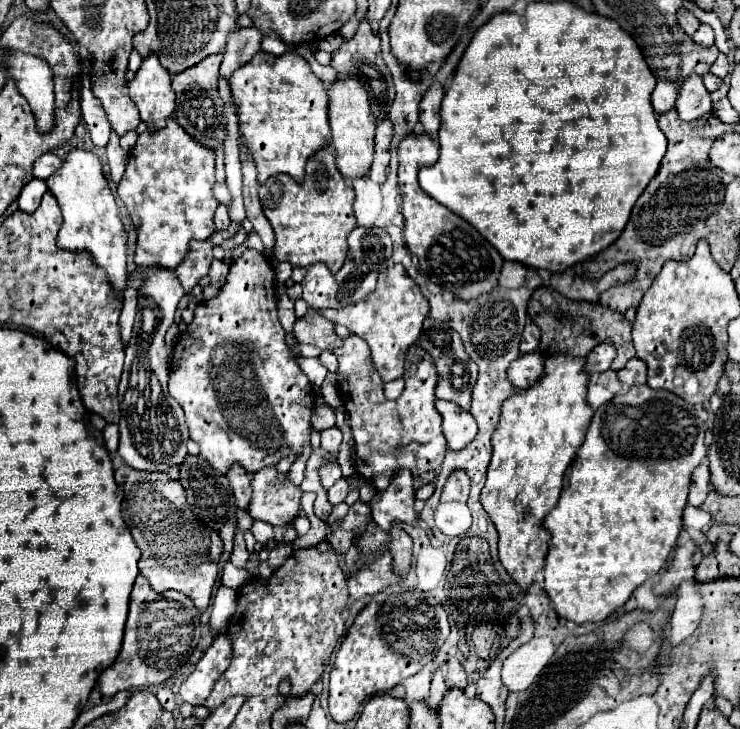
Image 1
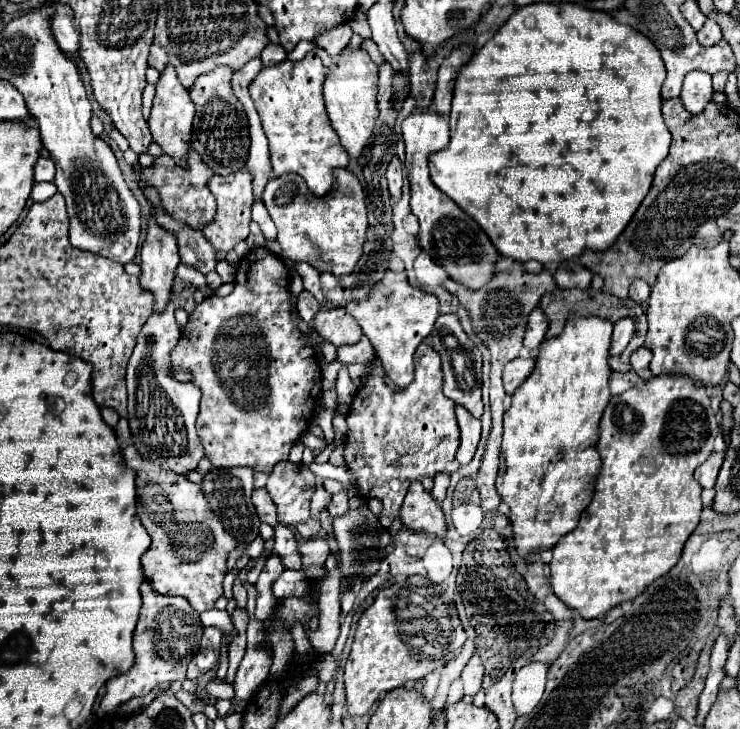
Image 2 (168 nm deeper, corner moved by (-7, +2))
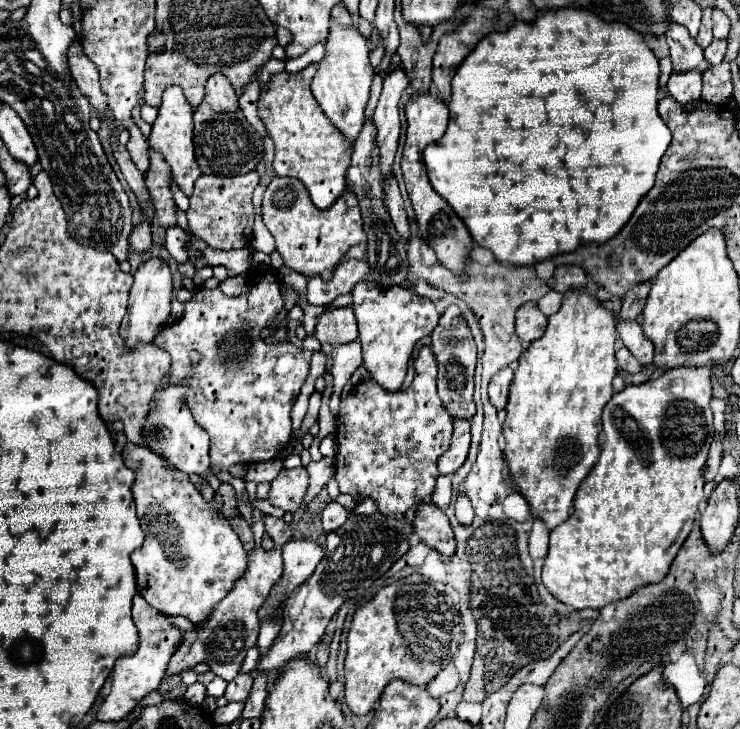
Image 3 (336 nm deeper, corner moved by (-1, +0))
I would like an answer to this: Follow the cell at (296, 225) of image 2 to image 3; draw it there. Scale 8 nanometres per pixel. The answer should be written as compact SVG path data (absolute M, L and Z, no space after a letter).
M275 176L263 194L263 222L265 222L267 230L271 232L271 236L275 238L275 248L283 256L285 264L309 278L319 276L323 280L331 280L333 270L339 264L343 264L351 258L363 258L363 252L365 252L365 232L363 232L361 212L359 212L357 198L353 196L351 190L345 190L331 208L319 210L311 202L311 198L299 198L299 180Z

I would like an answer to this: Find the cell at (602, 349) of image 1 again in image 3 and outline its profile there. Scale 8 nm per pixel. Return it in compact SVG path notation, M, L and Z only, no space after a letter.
M645 282L641 286L635 286L621 302L621 310L619 310L619 320L635 320L637 314L641 314L647 294L649 294L651 282Z

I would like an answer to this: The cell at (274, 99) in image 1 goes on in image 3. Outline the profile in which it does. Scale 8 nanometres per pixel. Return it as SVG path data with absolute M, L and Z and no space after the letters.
M309 64L297 74L275 74L259 96L259 116L275 146L273 172L277 176L293 176L301 180L309 190L313 204L325 210L345 190L345 170L349 168L353 146L345 136L341 136L341 132L337 132L337 128L333 128L313 98L309 84L315 72L317 64Z

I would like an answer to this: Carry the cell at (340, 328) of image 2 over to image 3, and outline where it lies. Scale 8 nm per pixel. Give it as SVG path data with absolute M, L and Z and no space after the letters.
M347 306L323 312L315 328L315 338L321 344L333 344L333 346L357 340L357 322L353 310Z

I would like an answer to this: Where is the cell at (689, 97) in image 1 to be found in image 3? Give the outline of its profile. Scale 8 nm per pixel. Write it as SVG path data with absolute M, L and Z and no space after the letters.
M691 70L691 72L681 72L681 74L671 74L667 82L669 94L679 102L695 102L701 98L701 74Z

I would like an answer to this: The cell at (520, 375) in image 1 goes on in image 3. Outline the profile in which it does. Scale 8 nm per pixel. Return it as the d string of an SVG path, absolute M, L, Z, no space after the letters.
M507 366L507 368L501 368L493 376L493 380L489 382L489 400L497 410L505 408L505 404L507 404L507 394L509 394L511 380L513 380L513 370Z

